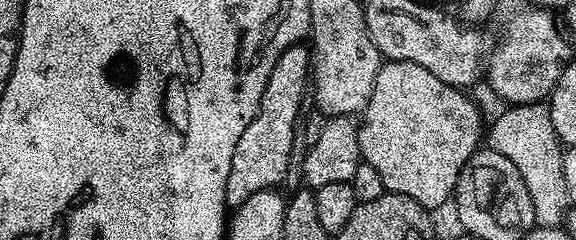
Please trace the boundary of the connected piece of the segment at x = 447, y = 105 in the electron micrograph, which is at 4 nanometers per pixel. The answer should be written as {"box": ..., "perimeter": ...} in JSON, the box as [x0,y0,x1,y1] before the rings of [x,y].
{"box":[358,60,485,211],"perimeter":[[[384,60],[380,64],[373,83],[373,95],[369,95],[369,103],[358,126],[362,164],[374,167],[381,174],[381,183],[385,183],[388,193],[409,195],[409,199],[417,199],[417,203],[428,211],[436,211],[452,200],[465,163],[469,163],[485,137],[484,117],[462,88],[441,83],[433,71],[425,71],[425,67],[417,67],[417,63],[408,61]]]}

